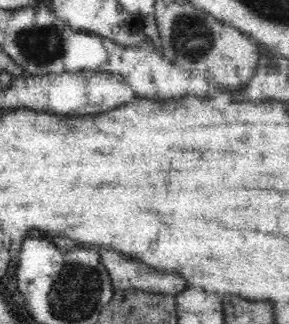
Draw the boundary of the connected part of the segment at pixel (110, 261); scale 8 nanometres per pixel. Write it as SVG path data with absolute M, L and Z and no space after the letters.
M100 251L101 262L110 274L112 289L126 291L126 289L142 290L168 295L177 295L186 289L186 281L176 275L168 275L138 261L126 259L118 251Z

